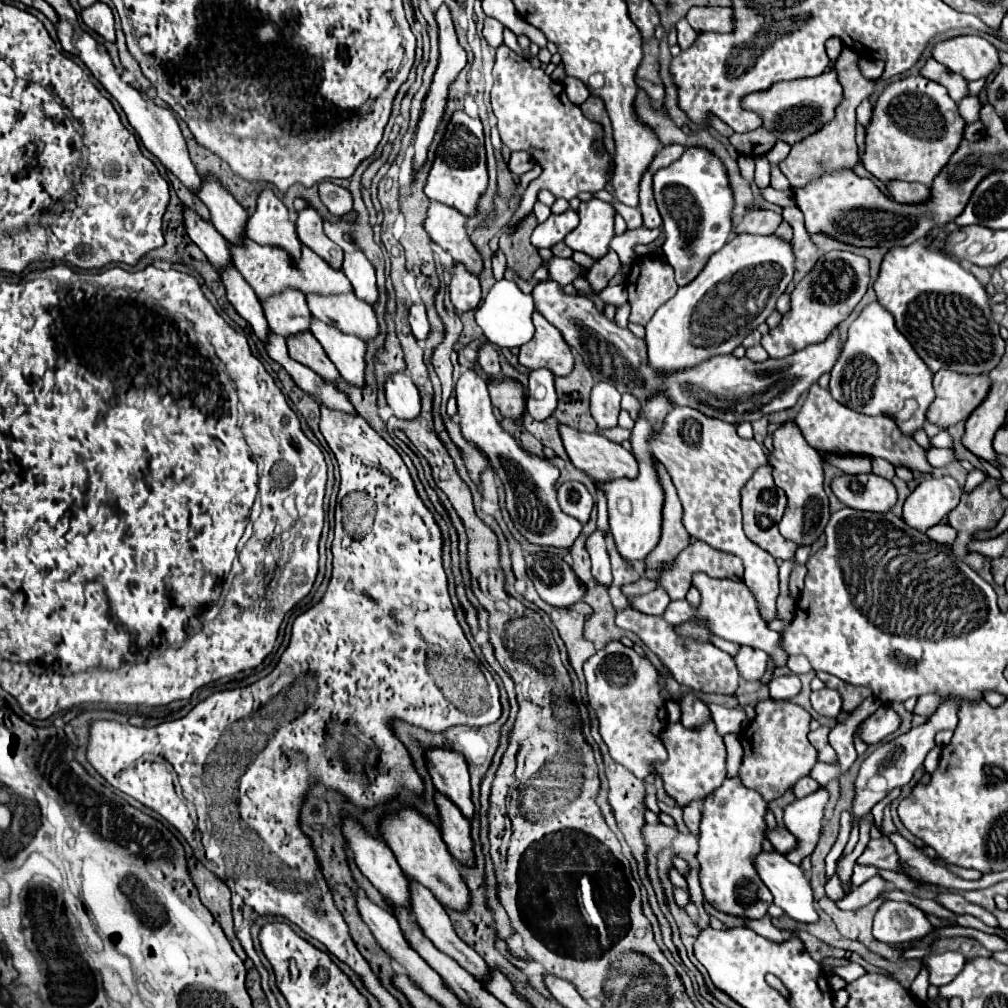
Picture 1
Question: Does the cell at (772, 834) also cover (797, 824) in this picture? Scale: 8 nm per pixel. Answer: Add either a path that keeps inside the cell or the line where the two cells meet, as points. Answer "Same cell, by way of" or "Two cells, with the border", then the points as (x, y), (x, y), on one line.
Two cells, with the border (786, 828), (796, 837), (796, 840), (798, 841), (796, 849), (793, 849), (786, 856)

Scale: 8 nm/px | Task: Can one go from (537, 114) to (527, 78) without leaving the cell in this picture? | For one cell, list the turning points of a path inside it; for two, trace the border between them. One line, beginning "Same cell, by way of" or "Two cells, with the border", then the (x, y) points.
Same cell, by way of (536, 107)

